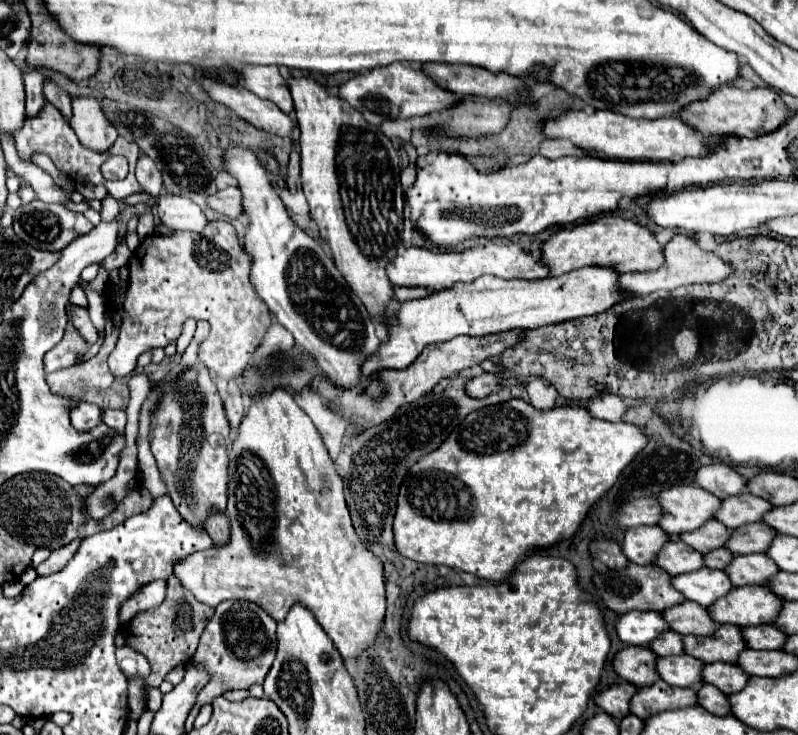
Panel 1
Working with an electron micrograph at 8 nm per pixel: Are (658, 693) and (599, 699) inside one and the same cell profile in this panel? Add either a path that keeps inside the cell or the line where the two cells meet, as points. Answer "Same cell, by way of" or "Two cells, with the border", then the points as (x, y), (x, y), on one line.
Two cells, with the border (630, 714), (629, 701), (632, 699), (632, 696), (635, 695), (637, 688)

